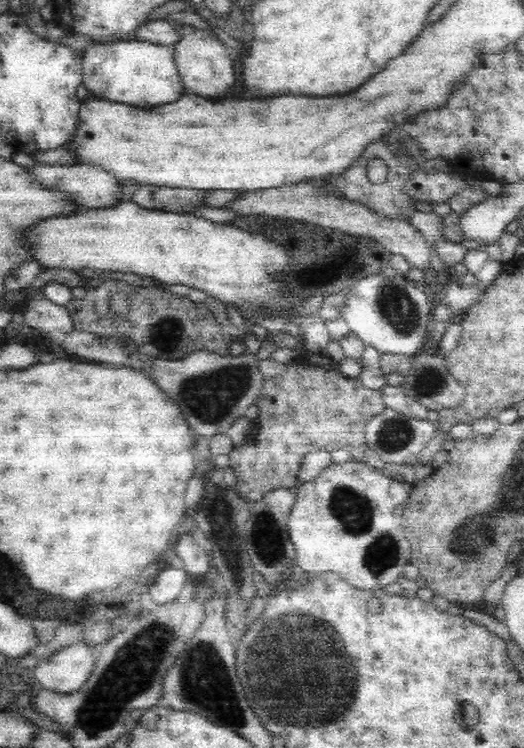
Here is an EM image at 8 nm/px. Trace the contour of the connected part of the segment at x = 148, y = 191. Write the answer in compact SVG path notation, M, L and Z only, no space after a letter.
M140 184L135 190L134 202L152 210L173 213L194 212L210 208L208 196L212 189L182 188L181 186L164 186L163 184Z

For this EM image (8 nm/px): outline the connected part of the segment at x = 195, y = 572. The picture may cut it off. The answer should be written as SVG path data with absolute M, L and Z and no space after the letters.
M190 533L180 536L172 553L179 555L184 561L184 570L188 576L205 576L210 572L212 564L210 553L200 547L194 539L192 540Z

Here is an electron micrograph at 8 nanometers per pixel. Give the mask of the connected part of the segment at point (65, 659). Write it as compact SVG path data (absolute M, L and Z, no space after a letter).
M83 640L61 646L61 649L57 650L49 661L34 668L36 678L46 688L51 688L60 694L78 692L94 674L102 648L103 644L88 644Z

